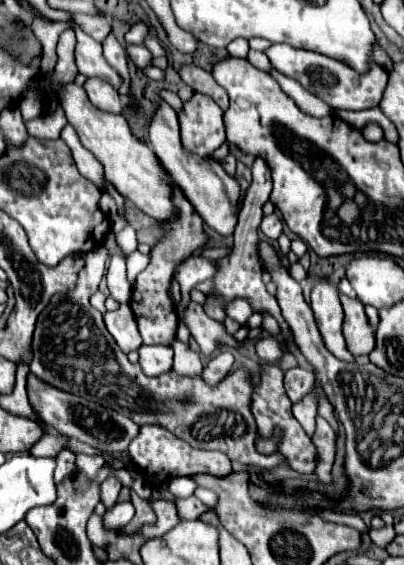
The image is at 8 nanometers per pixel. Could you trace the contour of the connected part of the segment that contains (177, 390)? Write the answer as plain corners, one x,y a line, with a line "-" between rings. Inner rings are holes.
104,246
88,252
86,266
80,270
76,286
64,294
52,296
50,304
40,312
32,342
44,342
44,350
50,350
50,360
44,354
36,354
32,360
34,372
42,370
38,374
46,374
44,370
48,370
50,362
52,386
90,398
106,408
114,408
116,412
132,418
138,426
164,426
194,448
222,450
230,460
238,460
248,466
266,470
280,466
280,456
264,456
254,448
258,434
250,412
252,384
248,382
244,370
236,370
216,386
208,386
202,376
180,376
174,370
150,378
142,372
140,364
128,362
126,354
116,346
114,338
104,328
102,314
88,302
88,298
98,290
108,258
110,250

